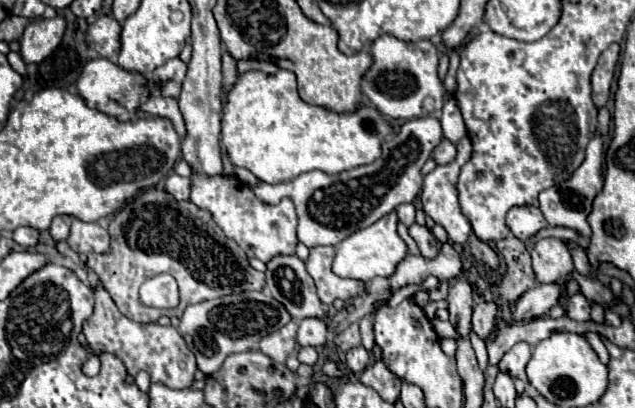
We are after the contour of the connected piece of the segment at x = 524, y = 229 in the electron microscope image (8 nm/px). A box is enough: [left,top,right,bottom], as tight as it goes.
[507,205,547,241]

